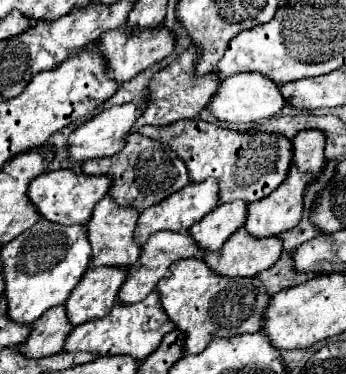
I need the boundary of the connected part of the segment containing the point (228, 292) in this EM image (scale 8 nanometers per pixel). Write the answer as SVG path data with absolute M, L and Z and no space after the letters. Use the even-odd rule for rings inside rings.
M202 258L174 262L170 266L170 276L158 282L158 290L166 314L186 336L184 348L188 354L202 352L214 338L230 338L262 330L264 312L270 304L268 290L256 276L228 280L226 276L216 276Z

